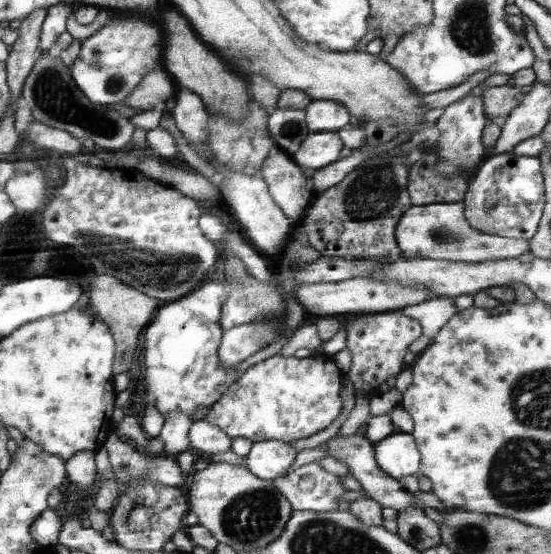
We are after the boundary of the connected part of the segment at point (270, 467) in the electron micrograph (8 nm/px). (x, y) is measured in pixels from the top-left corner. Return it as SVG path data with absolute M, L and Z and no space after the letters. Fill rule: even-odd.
M259 440L252 443L245 456L245 464L256 478L271 481L290 472L290 464L294 462L297 451L292 442Z

